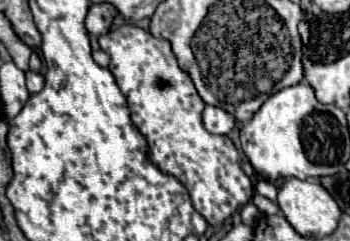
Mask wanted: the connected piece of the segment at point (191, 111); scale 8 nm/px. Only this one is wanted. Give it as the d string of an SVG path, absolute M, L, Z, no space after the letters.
M141 27L111 29L109 33L99 37L99 45L105 53L111 55L109 71L115 75L117 85L127 99L133 127L147 139L151 163L155 163L165 175L173 175L187 187L195 209L207 219L209 225L223 223L231 213L235 213L253 197L253 183L243 173L239 165L239 153L231 143L231 139L221 135L211 135L205 131L201 123L201 111L205 103L197 95L191 77L179 69L171 45L165 39L155 39L151 33L147 33Z

